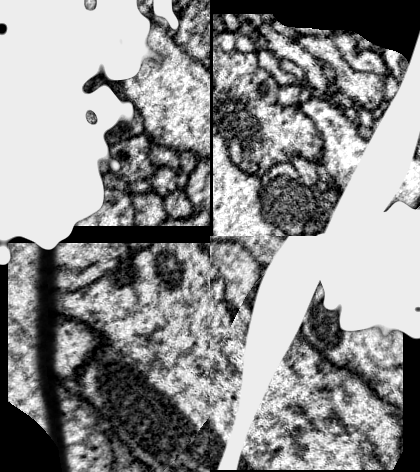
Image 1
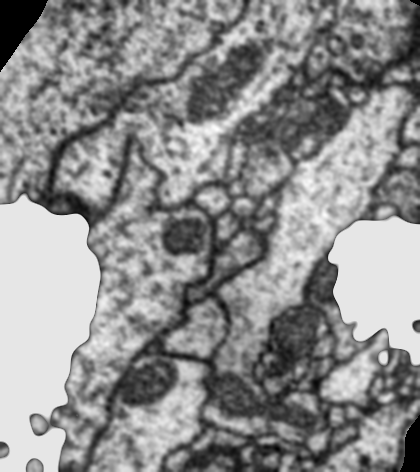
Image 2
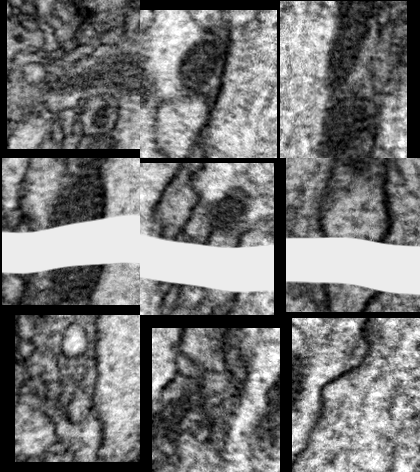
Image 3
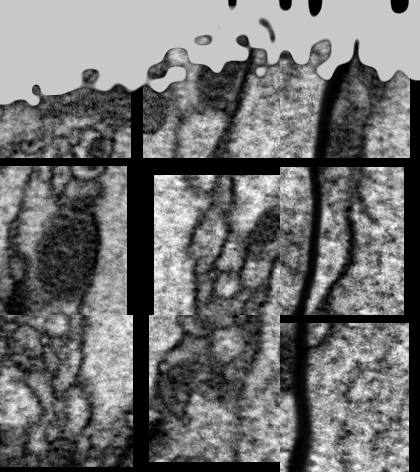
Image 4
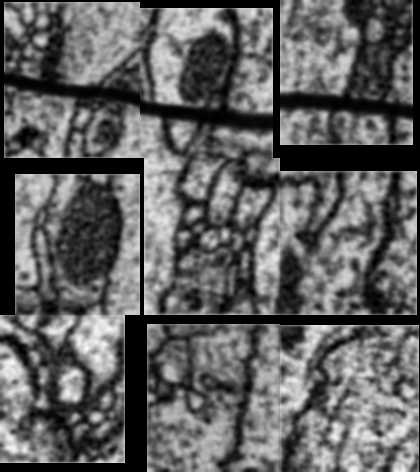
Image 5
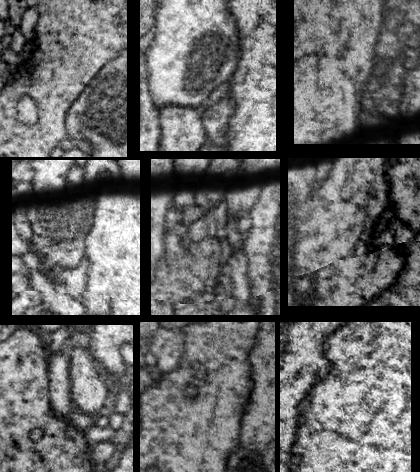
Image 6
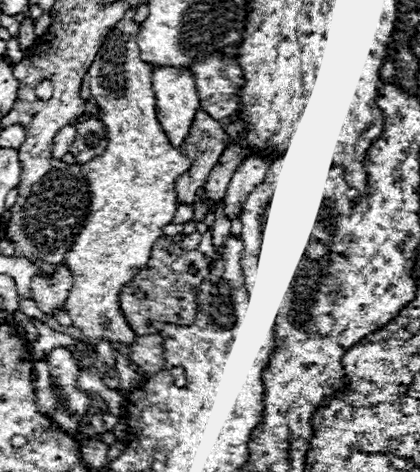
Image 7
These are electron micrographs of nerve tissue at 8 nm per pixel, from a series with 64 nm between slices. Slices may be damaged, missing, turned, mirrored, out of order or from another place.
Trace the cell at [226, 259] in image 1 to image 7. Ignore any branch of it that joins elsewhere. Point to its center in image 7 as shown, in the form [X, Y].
[174, 92]

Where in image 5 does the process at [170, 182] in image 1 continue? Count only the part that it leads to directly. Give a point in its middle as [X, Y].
[210, 239]

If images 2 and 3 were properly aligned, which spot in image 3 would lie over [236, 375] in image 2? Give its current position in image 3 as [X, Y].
[132, 92]

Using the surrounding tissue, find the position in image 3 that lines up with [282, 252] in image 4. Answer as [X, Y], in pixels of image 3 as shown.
[292, 224]

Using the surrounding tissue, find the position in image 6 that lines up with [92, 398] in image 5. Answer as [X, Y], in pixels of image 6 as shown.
[107, 408]

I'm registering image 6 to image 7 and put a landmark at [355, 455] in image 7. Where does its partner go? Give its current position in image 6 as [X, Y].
[344, 444]

